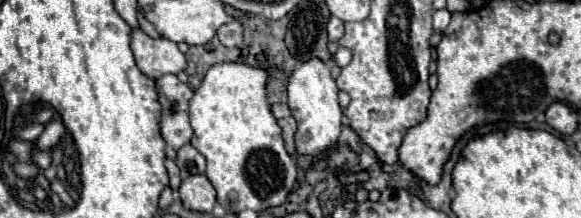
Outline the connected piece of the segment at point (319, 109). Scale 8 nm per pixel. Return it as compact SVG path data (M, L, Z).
M313 57L311 61L305 61L297 69L293 69L287 85L287 95L289 95L289 109L299 125L295 133L295 147L299 153L317 155L337 143L341 131L341 117L343 117L337 93L339 89L335 85L335 79L331 77L329 63Z

